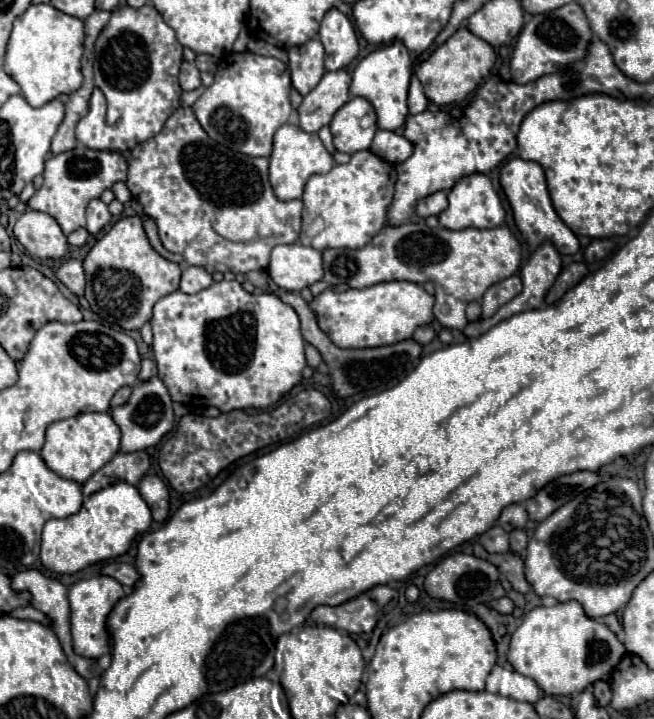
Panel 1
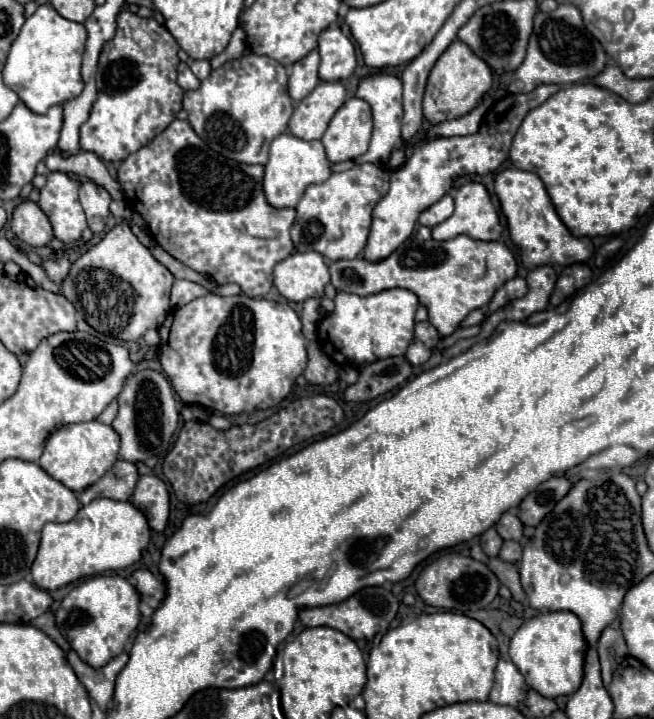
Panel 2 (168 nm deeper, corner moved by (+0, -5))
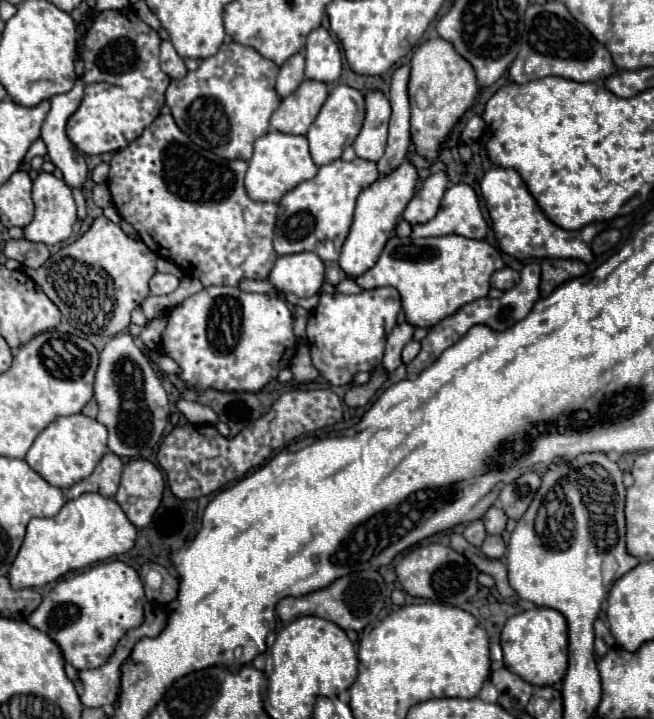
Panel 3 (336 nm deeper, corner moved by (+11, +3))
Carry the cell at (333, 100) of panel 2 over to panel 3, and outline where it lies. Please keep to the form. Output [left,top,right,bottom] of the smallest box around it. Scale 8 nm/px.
[270,80,328,134]

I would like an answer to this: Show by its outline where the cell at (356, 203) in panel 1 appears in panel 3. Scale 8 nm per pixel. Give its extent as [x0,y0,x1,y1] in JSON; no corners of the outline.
[274,158,380,262]

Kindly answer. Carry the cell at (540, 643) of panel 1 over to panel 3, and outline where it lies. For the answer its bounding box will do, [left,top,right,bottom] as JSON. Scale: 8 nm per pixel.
[502,608,568,686]

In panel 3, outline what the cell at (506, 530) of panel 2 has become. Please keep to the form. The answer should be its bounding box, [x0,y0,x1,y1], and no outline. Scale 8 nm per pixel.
[482,506,508,534]

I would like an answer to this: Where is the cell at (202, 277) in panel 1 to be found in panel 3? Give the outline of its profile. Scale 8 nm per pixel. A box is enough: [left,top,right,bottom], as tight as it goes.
[150,272,180,296]

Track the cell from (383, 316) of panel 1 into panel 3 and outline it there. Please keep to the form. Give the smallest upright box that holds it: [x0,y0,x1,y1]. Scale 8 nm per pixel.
[308,286,402,386]

